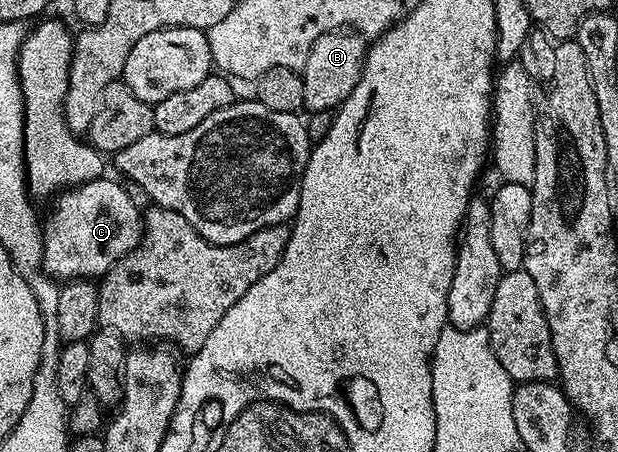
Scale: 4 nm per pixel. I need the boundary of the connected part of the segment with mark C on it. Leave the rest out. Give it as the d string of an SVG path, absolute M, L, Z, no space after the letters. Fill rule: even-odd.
M103 175L94 181L84 181L81 185L61 190L57 194L54 206L50 209L50 218L45 218L42 235L42 267L51 277L65 283L75 279L98 279L109 271L122 257L138 248L144 228L143 214L128 199L125 184L117 185Z

